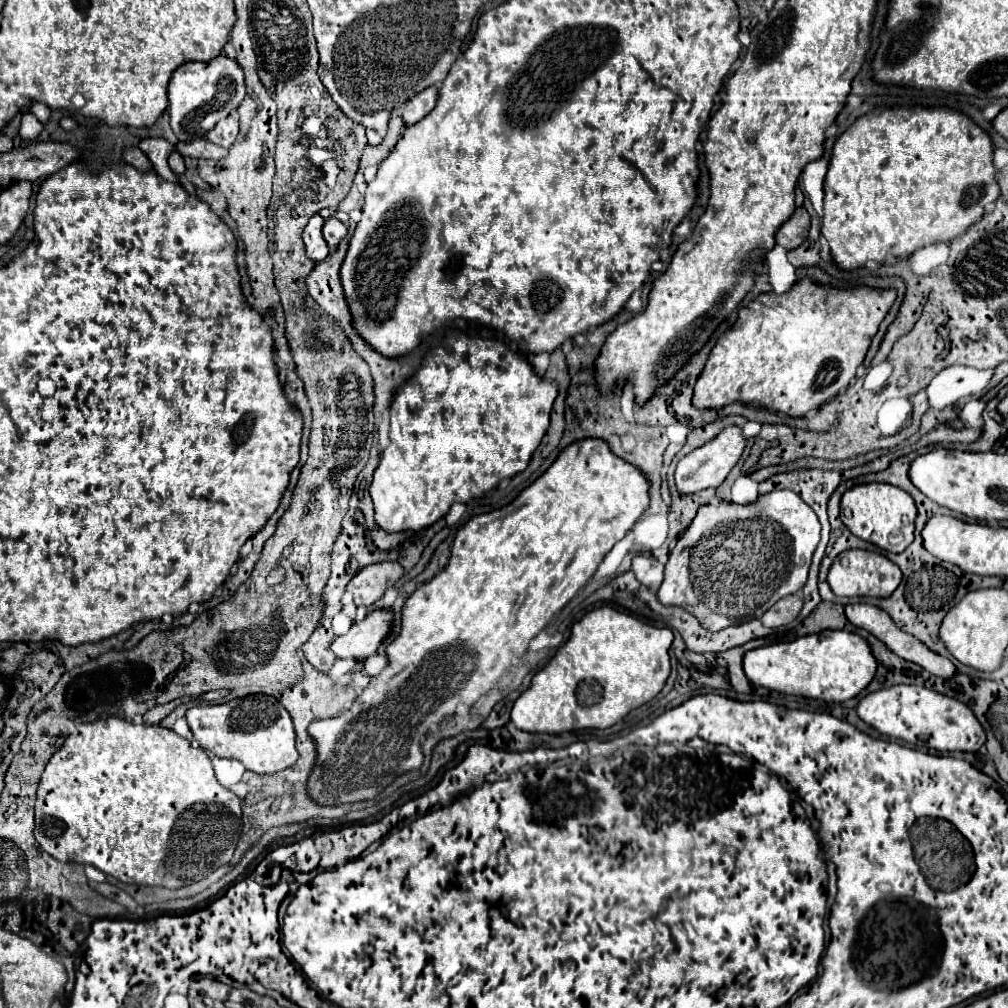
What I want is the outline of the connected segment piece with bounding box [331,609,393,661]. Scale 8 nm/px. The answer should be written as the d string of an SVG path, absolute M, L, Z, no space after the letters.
M375 609L363 621L353 623L351 629L331 643L331 649L341 659L363 661L377 653L393 623L393 611Z

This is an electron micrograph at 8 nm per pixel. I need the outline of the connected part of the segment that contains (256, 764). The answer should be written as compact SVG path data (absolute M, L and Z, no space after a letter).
M247 695L223 705L191 707L187 721L195 743L217 757L237 759L249 771L277 773L291 767L297 761L295 729L291 715L283 705L269 695Z

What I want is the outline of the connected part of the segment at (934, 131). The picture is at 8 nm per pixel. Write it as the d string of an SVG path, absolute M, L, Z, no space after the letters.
M877 107L869 111L867 115L859 117L835 143L829 171L825 177L825 201L823 201L823 219L821 219L821 233L829 241L831 255L835 263L841 269L857 269L863 267L867 261L881 263L887 253L893 253L895 257L909 257L913 251L931 245L935 241L951 241L953 237L967 231L967 227L973 223L973 219L981 217L987 203L997 201L1001 195L1001 189L995 179L995 165L993 165L993 139L967 115L961 111L949 109L949 107Z

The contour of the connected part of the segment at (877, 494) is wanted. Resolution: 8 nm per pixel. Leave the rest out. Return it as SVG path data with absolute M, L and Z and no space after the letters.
M889 483L855 485L843 493L841 507L844 509L845 516L851 517L853 515L851 519L843 519L847 529L853 535L857 535L857 537L861 537L861 539L885 549L885 551L901 553L913 541L913 529L915 529L913 523L915 523L917 507L915 507L913 497L899 487L893 487Z

